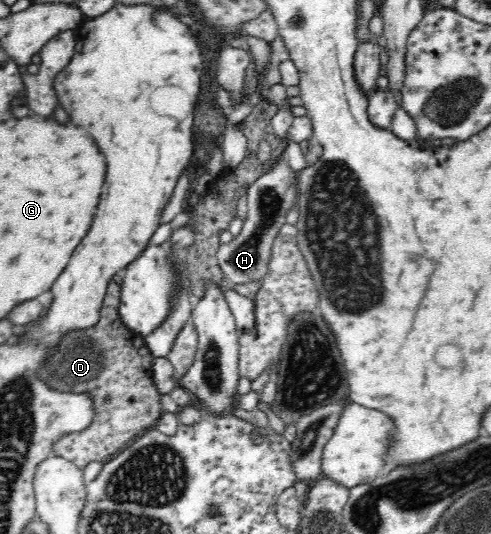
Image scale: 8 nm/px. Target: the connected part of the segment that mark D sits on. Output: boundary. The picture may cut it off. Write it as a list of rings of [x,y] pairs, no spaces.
[[[108,283],[107,293],[100,309],[100,318],[96,326],[85,331],[73,331],[62,341],[60,350],[47,361],[40,375],[47,379],[53,389],[61,391],[86,391],[94,401],[96,416],[92,424],[82,432],[64,435],[53,447],[53,455],[73,462],[79,469],[84,469],[91,461],[105,463],[113,459],[119,452],[131,445],[137,437],[147,430],[155,428],[163,409],[161,408],[161,395],[153,379],[153,356],[145,345],[143,336],[132,332],[120,320],[118,307],[120,304],[120,288],[117,283]]]

